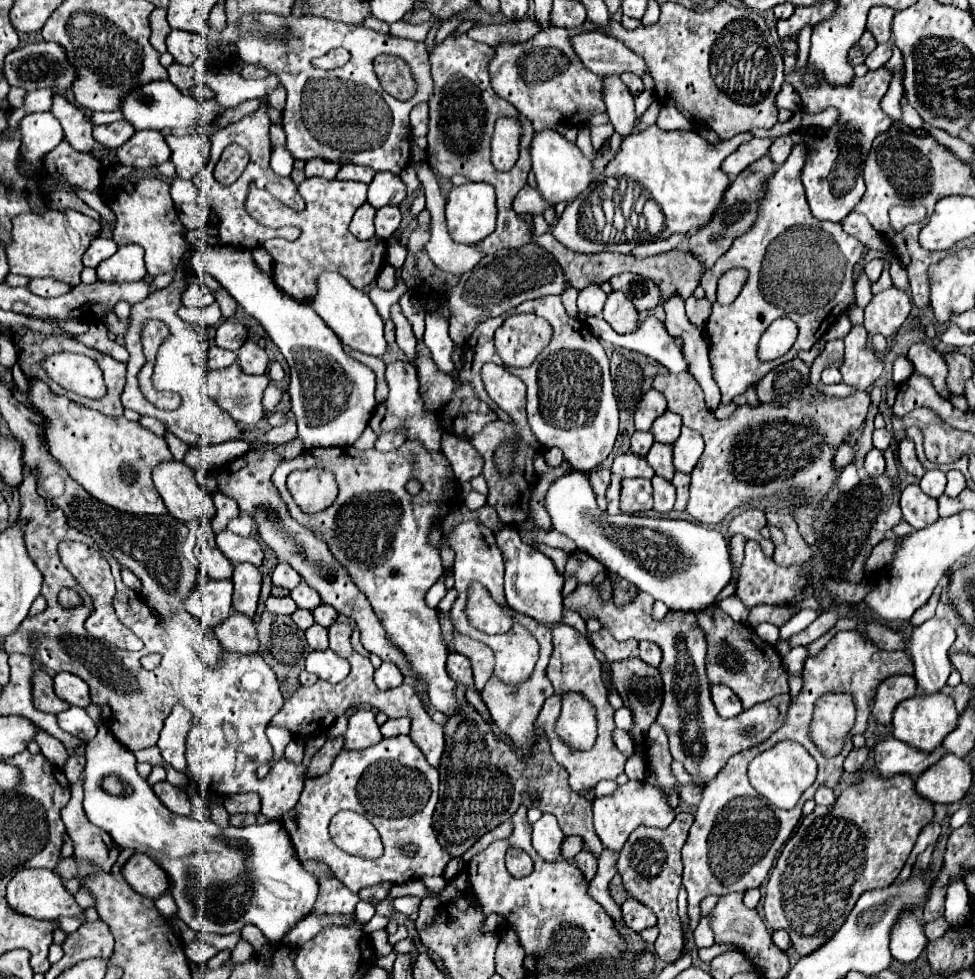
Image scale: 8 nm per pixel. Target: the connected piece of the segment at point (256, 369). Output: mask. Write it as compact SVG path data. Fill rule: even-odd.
M246 340L242 344L242 348L238 350L238 364L250 376L258 376L258 374L266 372L266 368L268 368L268 356L266 356L266 352L256 342Z

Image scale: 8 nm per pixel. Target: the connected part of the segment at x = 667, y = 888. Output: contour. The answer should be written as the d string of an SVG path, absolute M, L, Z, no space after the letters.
M678 812L674 822L668 828L648 828L638 826L628 842L624 844L618 858L618 872L622 876L626 892L636 898L640 904L648 906L658 916L658 938L654 942L654 952L664 962L676 962L684 952L684 930L682 922L676 916L676 898L682 886L682 856L680 850L686 842L688 830L694 816L690 812Z

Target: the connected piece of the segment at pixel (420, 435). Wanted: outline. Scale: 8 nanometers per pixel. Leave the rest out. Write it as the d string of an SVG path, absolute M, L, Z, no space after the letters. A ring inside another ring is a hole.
M394 362L386 366L386 382L388 382L388 398L376 406L372 418L370 418L370 428L376 434L384 434L384 432L400 432L406 436L406 440L416 440L422 442L424 448L428 452L440 450L440 438L442 438L442 428L440 428L440 420L438 414L428 412L424 408L424 400L420 396L418 390L418 374L414 364L410 362Z

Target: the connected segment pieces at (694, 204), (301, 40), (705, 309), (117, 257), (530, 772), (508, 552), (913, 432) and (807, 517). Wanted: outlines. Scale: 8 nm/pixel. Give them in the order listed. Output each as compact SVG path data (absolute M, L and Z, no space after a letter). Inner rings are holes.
M652 124L646 130L638 134L632 132L622 140L620 150L604 168L604 176L634 178L650 192L652 200L666 216L666 226L658 234L660 238L668 238L674 232L688 234L710 220L724 196L724 190L730 184L728 176L720 170L722 160L750 138L752 134L740 134L730 140L720 140L716 146L710 146L694 130L664 132L656 128L656 124Z
M258 14L258 16L244 16L242 24L248 30L256 28L260 34L276 30L280 26L292 28L294 38L288 40L288 42L262 40L260 36L244 36L244 38L240 38L238 54L244 62L264 66L282 80L282 86L288 92L286 108L282 112L284 120L288 120L288 128L284 126L284 120L282 120L282 128L286 132L286 148L290 150L290 154L296 160L324 158L324 160L332 160L332 162L340 162L340 164L354 162L354 164L370 166L376 172L390 170L394 174L400 174L400 170L404 166L408 166L408 162L410 162L410 120L408 120L410 108L418 102L428 102L428 98L432 94L430 62L428 62L428 50L426 50L424 42L412 42L412 40L396 38L396 36L390 36L390 34L378 34L378 32L374 32L370 28L364 28L364 26L348 26L348 24L324 20L320 16L300 16L300 18L288 16L284 20L276 14ZM340 46L346 48L352 54L352 58L346 66L336 68L336 70L320 70L312 64L314 58L320 58L326 52L330 52L332 48L340 48ZM380 54L398 56L410 66L412 78L416 82L416 94L410 100L400 102L400 100L392 98L390 94L386 94L382 90L382 86L380 86L380 82L378 82L378 78L372 70L372 62Z
M688 298L685 300L686 316L694 326L704 327L711 313L711 304L705 299Z
M128 244L118 248L114 256L104 260L96 268L98 280L102 282L136 282L146 278L144 268L144 250L136 244Z
M456 688L460 712L448 716L444 724L446 748L440 760L440 800L434 812L432 828L440 846L454 858L462 856L480 836L512 818L520 806L536 806L558 818L566 836L580 836L596 856L604 850L596 832L592 832L592 800L572 792L566 784L568 772L556 764L545 736L532 748L530 756L518 754L508 742L492 732L492 726L464 698L464 688Z
M502 526L500 530L496 530L496 544L502 550L504 556L504 566L506 566L506 602L512 610L526 614L530 618L534 618L540 624L554 624L560 622L562 616L562 586L564 580L562 576L556 572L554 564L550 558L546 558L542 552L534 550L534 546L522 542L518 530L510 528L510 526Z
M906 428L906 430L904 430L904 438L910 438L910 440L916 444L916 454L918 454L918 460L922 462L922 466L924 466L926 470L936 468L936 464L928 462L928 458L924 456L924 448L922 448L922 432L920 432L918 428Z
M852 326L844 338L844 344L846 354L840 372L846 384L858 388L854 396L822 396L808 383L800 398L788 402L786 406L740 406L726 420L718 420L706 410L704 394L688 370L680 374L658 374L654 378L652 388L666 396L668 410L680 414L684 426L698 430L706 444L696 468L690 474L692 482L686 510L694 520L716 524L730 510L742 504L756 504L764 498L770 498L772 494L780 494L792 486L798 486L804 490L808 500L800 506L800 512L796 512L796 522L804 540L814 544L812 520L824 492L834 484L836 478L832 470L832 456L836 446L848 436L850 428L856 430L864 424L870 406L866 388L872 386L882 374L882 360L874 354L872 348L868 348L868 334L862 326Z

